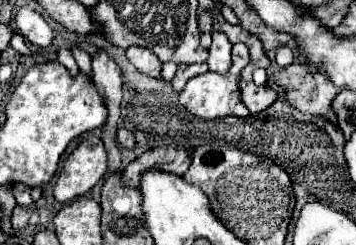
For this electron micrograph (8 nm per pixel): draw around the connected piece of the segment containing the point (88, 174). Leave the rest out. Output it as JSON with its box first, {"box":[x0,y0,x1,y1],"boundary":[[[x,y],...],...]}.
{"box":[54,137,108,203],"boundary":[[[98,137],[84,139],[64,161],[58,181],[54,185],[54,197],[60,203],[68,203],[88,189],[92,189],[108,171],[108,153]]]}

